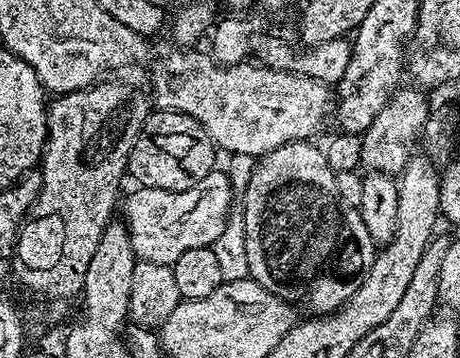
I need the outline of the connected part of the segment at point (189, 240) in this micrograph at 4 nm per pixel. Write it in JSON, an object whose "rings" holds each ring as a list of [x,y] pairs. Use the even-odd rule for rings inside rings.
{"rings":[[[220,169],[211,170],[183,192],[136,188],[127,199],[124,216],[136,258],[146,263],[174,266],[182,253],[213,246],[227,225],[233,202],[231,181]]]}

